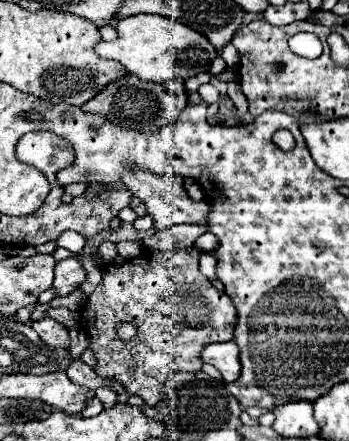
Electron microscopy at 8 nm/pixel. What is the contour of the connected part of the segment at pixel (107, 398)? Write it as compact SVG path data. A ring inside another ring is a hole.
M108 387L97 388L95 396L100 399L105 409L114 407L114 404L117 402L117 394Z

